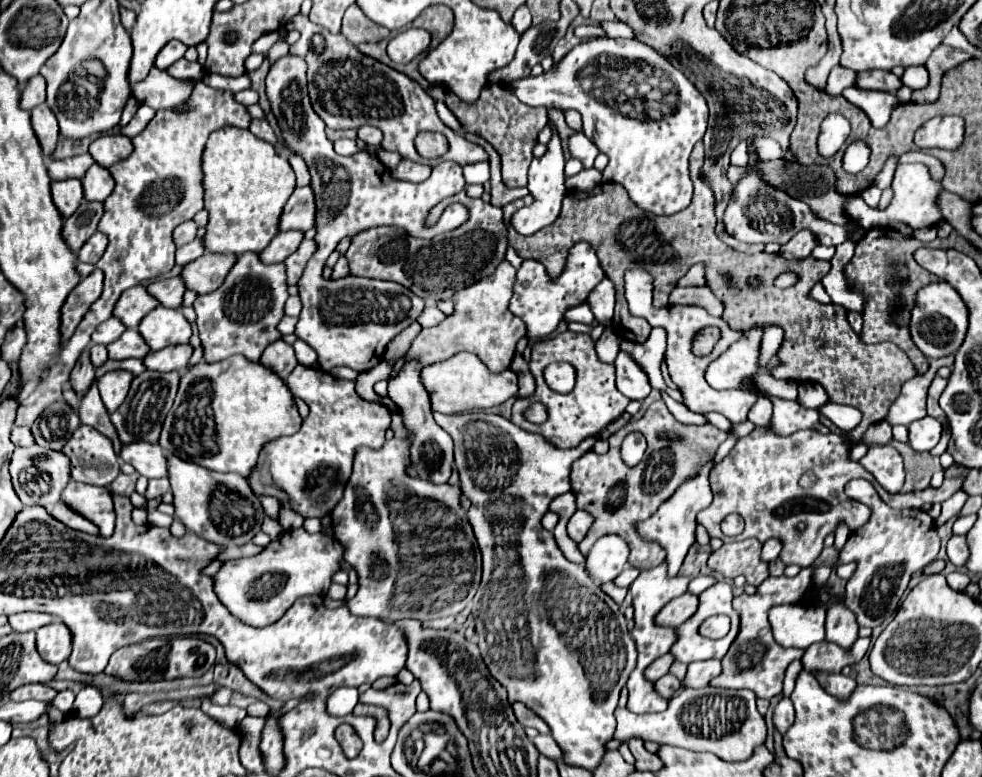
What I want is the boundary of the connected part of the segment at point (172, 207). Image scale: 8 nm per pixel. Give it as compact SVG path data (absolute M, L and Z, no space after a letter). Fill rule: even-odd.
M199 83L195 87L187 105L189 105L189 111L185 113L157 111L157 115L149 121L149 125L137 137L131 139L135 147L131 157L109 167L111 177L115 179L115 189L103 203L105 213L103 213L103 219L99 221L99 231L109 237L109 245L97 263L97 267L103 269L105 273L103 293L99 301L91 305L91 309L79 323L75 335L63 345L55 365L51 365L47 371L47 379L43 379L43 383L39 383L33 389L33 393L29 393L27 397L21 397L15 425L31 427L37 415L49 403L61 399L61 387L63 383L67 383L73 365L79 359L79 353L83 351L83 347L89 347L91 333L95 331L95 327L111 317L113 305L117 303L121 293L147 279L167 273L175 265L175 243L171 239L171 229L187 219L193 219L193 215L199 209L203 209L201 153L209 133L227 125L247 129L251 121L245 107L233 101L233 93L211 89L205 83ZM153 193L163 193L167 197L181 195L179 205L165 201L163 211L153 211L153 207L147 207L149 203L145 203L147 195L153 195Z

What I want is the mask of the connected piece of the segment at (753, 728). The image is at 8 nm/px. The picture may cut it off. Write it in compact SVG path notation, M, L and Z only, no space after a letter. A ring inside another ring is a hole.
M711 685L701 689L681 689L663 713L635 715L627 709L617 709L615 717L617 741L639 737L643 741L665 743L691 751L709 751L725 761L743 761L751 757L753 749L761 745L767 735L765 719L755 707L755 693L747 689L717 689Z

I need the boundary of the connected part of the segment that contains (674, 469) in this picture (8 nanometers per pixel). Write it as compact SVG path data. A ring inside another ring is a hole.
M659 399L651 403L641 419L635 419L621 427L615 435L609 437L609 451L605 455L597 455L589 451L587 455L579 457L573 467L571 467L571 489L575 493L577 509L589 511L595 517L595 525L591 525L591 531L587 531L583 545L579 545L579 551L583 555L589 553L593 543L603 537L603 535L619 535L621 539L627 541L631 555L629 563L637 567L639 571L657 567L665 559L665 551L657 543L645 543L633 529L635 521L649 519L661 503L665 503L673 491L677 491L679 485L687 483L707 459L711 459L717 451L717 447L727 439L727 433L705 423L705 425L685 425L679 423L671 411L667 409L665 401ZM633 431L643 431L643 435L649 435L649 443L655 443L655 449L649 457L645 457L639 465L629 467L621 459L621 441L625 435ZM661 435L675 435L679 437L677 441L663 439Z

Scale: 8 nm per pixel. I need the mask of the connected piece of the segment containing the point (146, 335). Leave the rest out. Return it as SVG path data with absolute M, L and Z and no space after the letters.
M159 305L141 321L139 333L151 349L163 349L167 345L187 343L191 337L191 325L179 309Z

